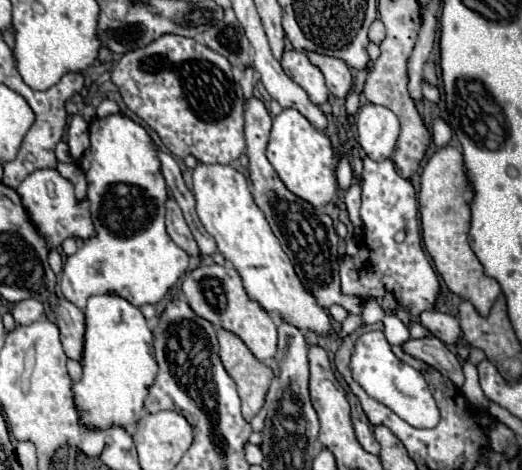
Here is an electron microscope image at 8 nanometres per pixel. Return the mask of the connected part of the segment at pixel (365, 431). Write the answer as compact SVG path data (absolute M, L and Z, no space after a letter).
M355 420L353 426L355 426L355 436L357 436L359 444L361 444L367 452L379 454L379 444L377 444L377 440L375 440L375 436L373 436L373 428L371 428L367 422L361 422L361 420Z

